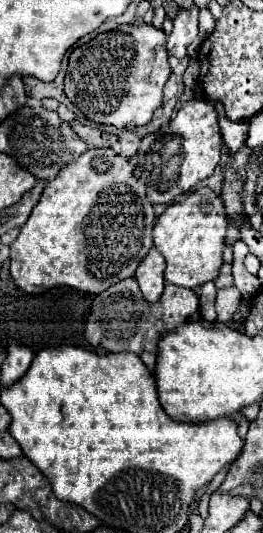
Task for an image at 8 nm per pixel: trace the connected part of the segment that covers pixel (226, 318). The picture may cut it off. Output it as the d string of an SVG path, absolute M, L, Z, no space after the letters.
M227 287L227 289L219 289L217 291L217 299L215 299L215 309L217 309L217 321L231 325L233 323L233 315L239 307L241 301L241 293L237 287Z

